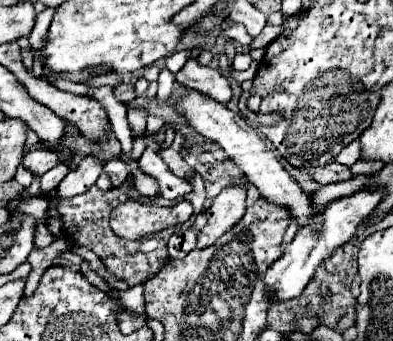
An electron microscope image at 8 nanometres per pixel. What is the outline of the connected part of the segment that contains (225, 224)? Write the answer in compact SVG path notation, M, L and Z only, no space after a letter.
M230 185L222 189L222 193L214 199L212 207L206 211L208 223L198 233L196 247L202 249L216 243L220 235L224 235L244 217L244 211L246 211L246 187Z

